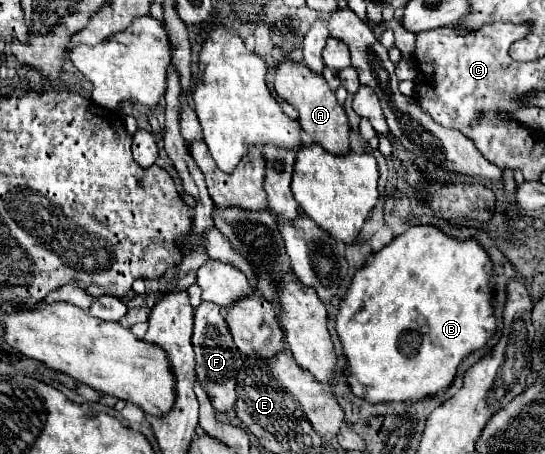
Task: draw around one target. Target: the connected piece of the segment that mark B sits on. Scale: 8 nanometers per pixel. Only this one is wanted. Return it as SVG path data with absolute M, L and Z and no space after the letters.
M414 225L406 233L396 237L390 245L386 245L384 249L374 253L372 261L366 263L362 269L358 269L356 275L352 277L352 283L350 283L346 295L342 297L342 303L340 303L340 309L338 309L338 315L336 315L336 333L338 333L338 339L344 347L346 357L350 361L348 371L350 371L350 377L358 383L358 385L350 385L352 393L360 399L366 399L368 403L410 401L410 399L420 401L424 397L432 397L432 395L444 391L446 387L450 387L462 359L466 355L470 355L472 351L484 347L486 341L496 331L496 319L494 319L494 309L492 309L492 303L490 303L490 285L488 285L490 275L492 275L492 261L486 255L486 251L480 247L478 241L474 241L474 239L456 241L456 239L444 235L440 229L436 229L432 225Z

